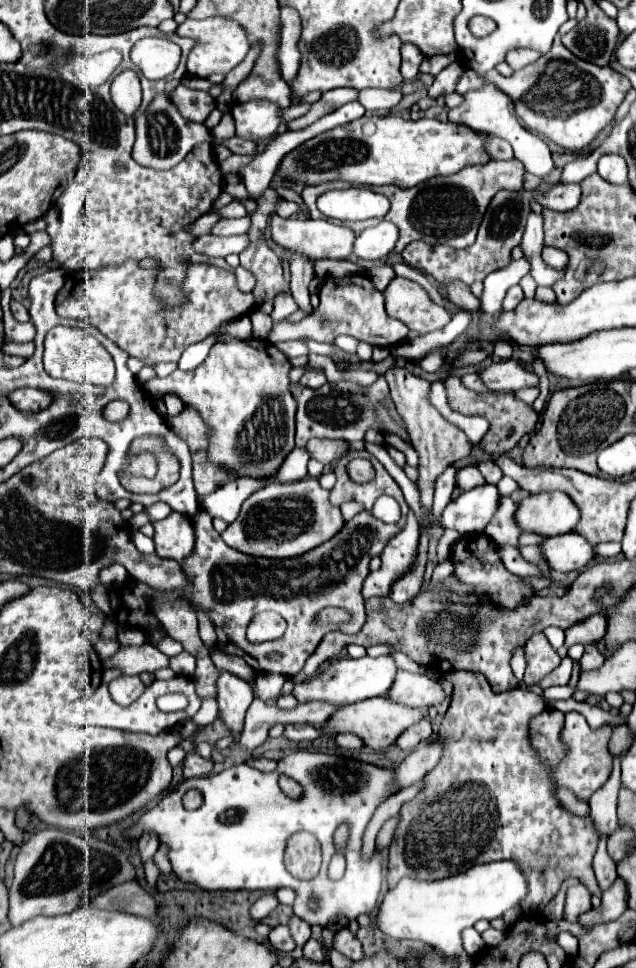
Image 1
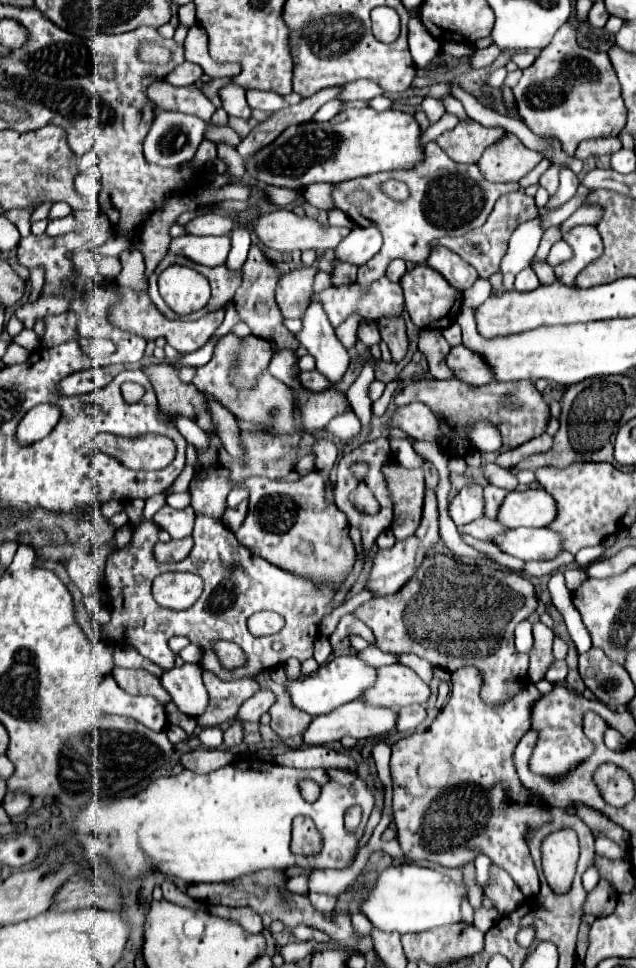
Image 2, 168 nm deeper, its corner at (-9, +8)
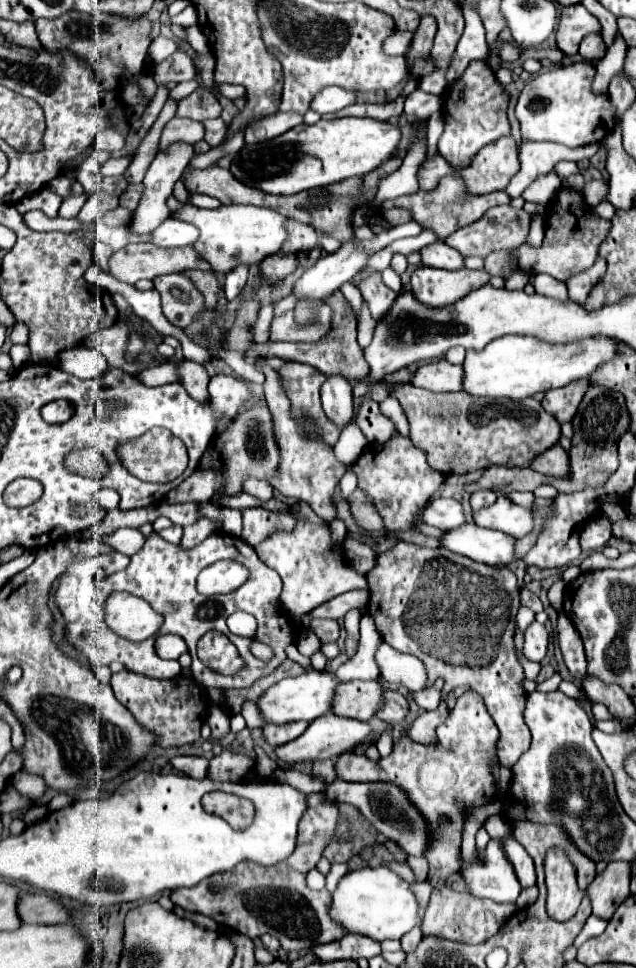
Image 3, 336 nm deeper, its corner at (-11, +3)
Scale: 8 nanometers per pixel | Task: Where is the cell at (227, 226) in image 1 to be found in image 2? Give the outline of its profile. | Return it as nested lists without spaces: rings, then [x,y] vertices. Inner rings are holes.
[[[204,214],[186,224],[188,234],[196,236],[220,236],[220,234],[230,234],[234,226],[232,216],[220,216],[220,214]]]

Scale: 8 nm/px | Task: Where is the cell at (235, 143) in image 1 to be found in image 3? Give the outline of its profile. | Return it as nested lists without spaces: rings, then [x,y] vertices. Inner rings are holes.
[[[174,143],[174,145],[170,145],[166,151],[162,151],[162,153],[158,153],[158,155],[154,157],[154,161],[150,163],[150,167],[148,167],[148,171],[146,171],[146,177],[144,177],[144,181],[142,181],[142,183],[144,183],[144,193],[142,193],[142,197],[140,197],[140,203],[138,203],[138,207],[136,207],[136,211],[134,211],[132,221],[126,225],[126,229],[128,229],[130,233],[134,233],[134,235],[148,235],[148,233],[152,233],[162,221],[168,219],[170,209],[168,209],[168,205],[166,205],[166,199],[172,195],[174,183],[182,177],[182,173],[184,173],[184,169],[186,169],[186,165],[188,165],[188,161],[190,161],[192,155],[194,155],[192,145],[188,145],[188,143]]]

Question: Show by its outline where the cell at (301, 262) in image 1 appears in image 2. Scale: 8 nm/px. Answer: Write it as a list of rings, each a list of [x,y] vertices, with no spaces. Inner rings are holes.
[[[320,302],[310,304],[302,318],[302,330],[294,338],[316,358],[316,370],[328,376],[328,380],[336,384],[344,376],[350,366],[350,356],[336,338]]]

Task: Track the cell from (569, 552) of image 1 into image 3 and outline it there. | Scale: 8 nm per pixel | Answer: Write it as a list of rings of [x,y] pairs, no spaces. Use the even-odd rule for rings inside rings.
[[[462,523],[456,529],[446,531],[438,539],[440,547],[464,555],[472,561],[504,567],[514,559],[514,539],[506,537],[504,533],[482,529],[474,523]]]

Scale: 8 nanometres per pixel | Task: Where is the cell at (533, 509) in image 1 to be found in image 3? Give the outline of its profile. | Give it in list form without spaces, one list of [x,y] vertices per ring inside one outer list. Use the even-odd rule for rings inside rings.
[[[500,495],[494,505],[474,511],[474,523],[478,527],[496,529],[518,539],[532,531],[532,511],[522,509],[506,495]]]

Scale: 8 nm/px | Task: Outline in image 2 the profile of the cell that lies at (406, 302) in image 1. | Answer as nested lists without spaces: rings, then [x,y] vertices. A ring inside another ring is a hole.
[[[416,266],[414,270],[406,272],[400,280],[400,286],[404,290],[404,306],[406,312],[410,314],[412,322],[420,330],[444,330],[456,320],[456,312],[462,304],[462,292],[446,284],[446,280],[436,274],[436,270],[428,266]]]

